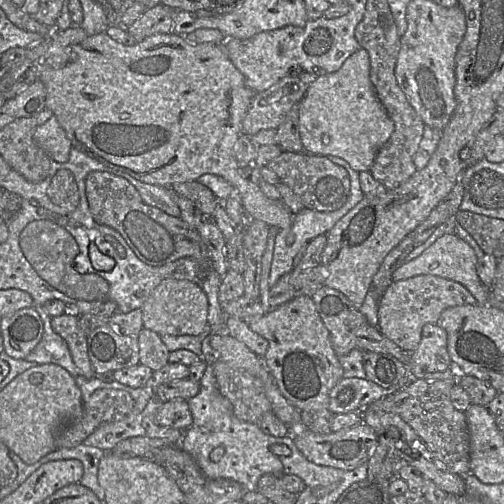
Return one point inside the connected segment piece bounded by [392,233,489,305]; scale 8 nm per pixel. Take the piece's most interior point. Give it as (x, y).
(450, 257)

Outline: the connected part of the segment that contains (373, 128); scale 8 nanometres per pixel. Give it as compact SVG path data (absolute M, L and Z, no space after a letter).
M363 48L349 56L335 73L318 77L299 103L299 132L304 151L317 156L336 156L360 172L369 171L378 150L394 131L394 122L379 100L370 80L370 58Z

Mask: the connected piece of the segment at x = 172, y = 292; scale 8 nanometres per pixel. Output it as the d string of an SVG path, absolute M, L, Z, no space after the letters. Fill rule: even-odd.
M166 278L150 293L141 310L143 326L159 335L199 335L208 324L209 302L198 283Z

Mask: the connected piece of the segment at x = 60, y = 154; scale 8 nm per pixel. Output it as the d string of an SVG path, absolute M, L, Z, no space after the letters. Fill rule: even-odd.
M52 115L46 122L38 125L33 137L51 160L57 162L68 160L72 143L56 116Z

